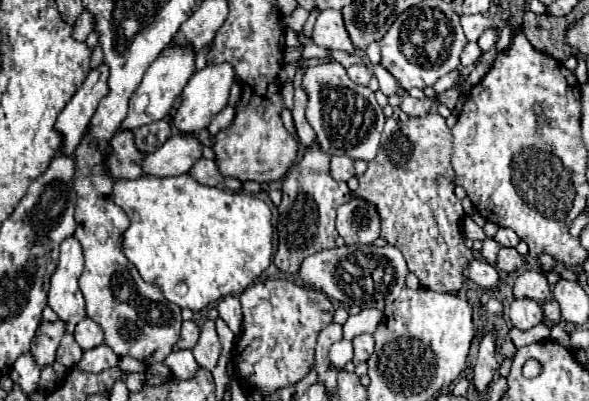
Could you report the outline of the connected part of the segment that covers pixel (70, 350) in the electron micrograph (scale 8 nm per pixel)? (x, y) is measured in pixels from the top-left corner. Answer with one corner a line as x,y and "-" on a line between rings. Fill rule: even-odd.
65,333
61,339
61,345
57,349
57,361
71,369
75,363
81,361
81,357
83,357
83,349
77,347
77,341
73,339
71,333

